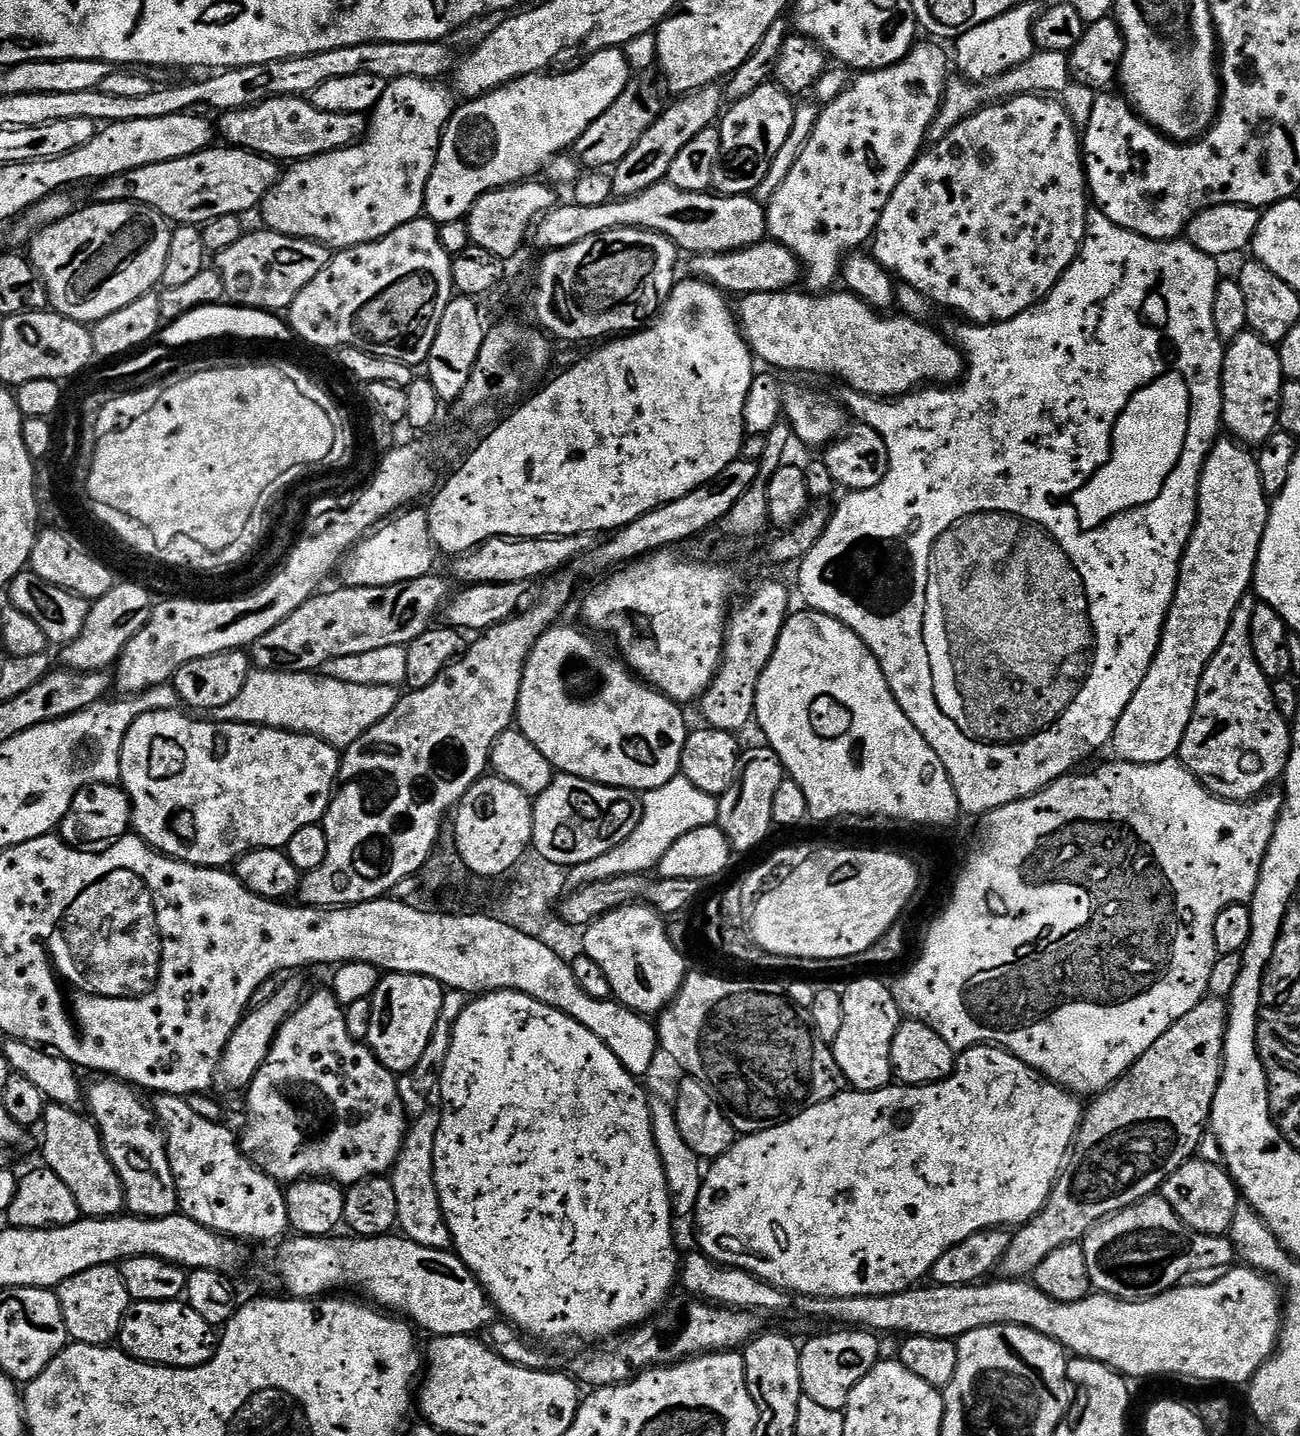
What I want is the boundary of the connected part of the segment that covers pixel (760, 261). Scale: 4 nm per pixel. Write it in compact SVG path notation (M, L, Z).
M766 238L760 244L755 244L749 248L739 248L733 252L706 252L696 254L691 257L691 275L697 280L704 280L707 284L713 284L725 294L733 294L737 297L748 296L751 292L787 292L797 287L802 276L800 259L786 246L782 246L774 239Z

